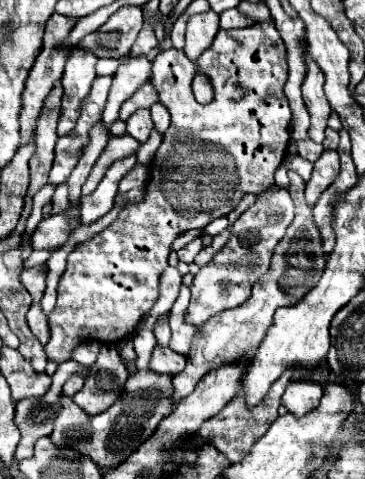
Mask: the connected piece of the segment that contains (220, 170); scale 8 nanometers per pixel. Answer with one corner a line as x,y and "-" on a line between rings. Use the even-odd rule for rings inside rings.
270,17
264,23
246,29
230,29
216,35
212,47
208,47
196,61
190,61
180,49
166,49
154,59
152,67
152,85
160,95
160,103
172,113
170,129
164,133
160,149
172,149
186,153
190,157
190,177
172,179
164,169
164,163
150,163
150,181
148,185
164,185
164,191
170,191
168,201
151,199
146,194
138,203
127,203
110,227
100,231
92,243
80,243
68,255
68,267
58,283
58,303
48,315
52,337
44,347
48,359
64,363
70,359
72,351
88,339
116,345
122,339
128,339
136,333
142,317
152,309
158,299
158,279
168,267
168,255
172,241
188,231
206,227
210,221
228,215
246,193
262,193
274,185
274,171
286,157
286,147
290,141
288,125
292,119
288,99
284,95
284,83
288,79
286,49
284,41
-
192,65
202,69
200,73
208,77
214,89
214,99
208,105
196,103
190,83
192,83
-
200,151
206,151
206,157
200,157

